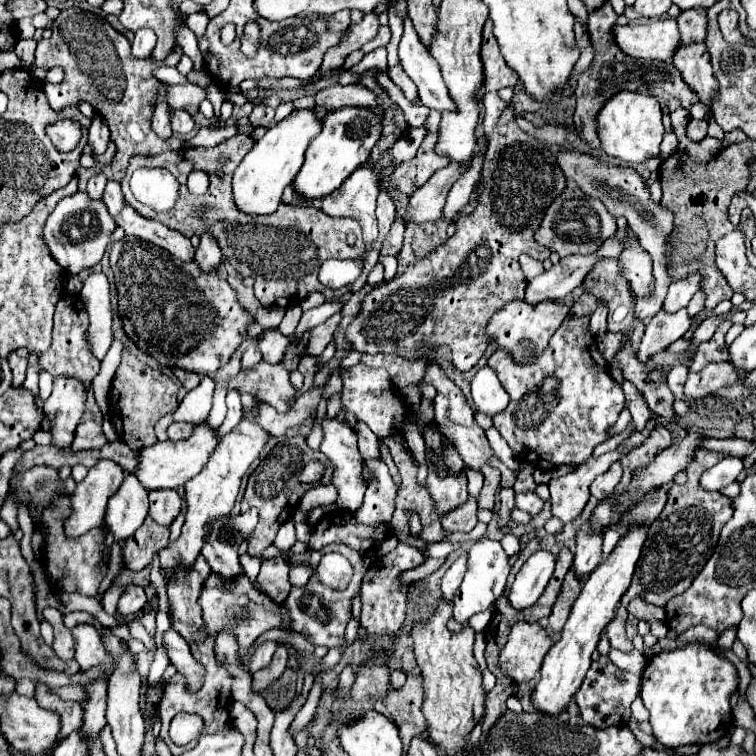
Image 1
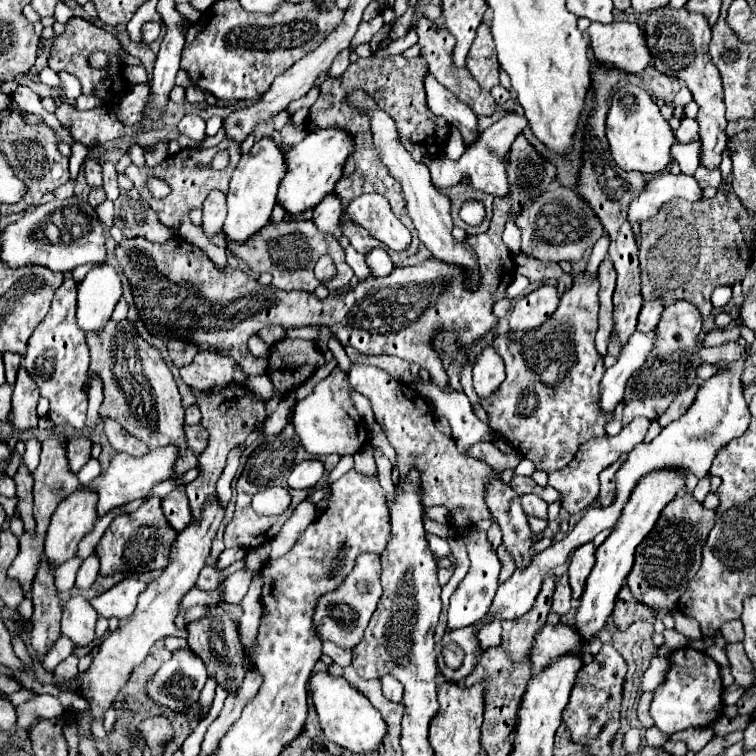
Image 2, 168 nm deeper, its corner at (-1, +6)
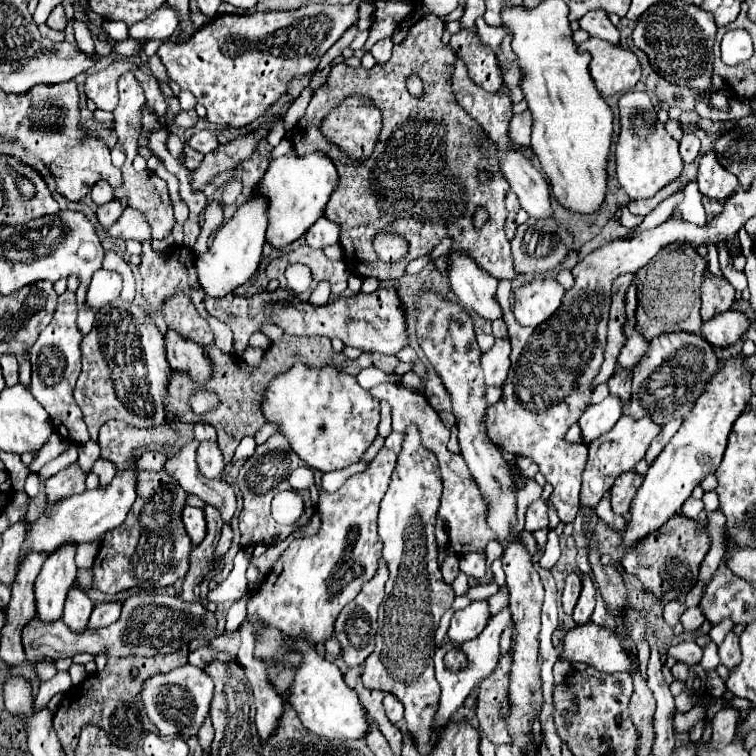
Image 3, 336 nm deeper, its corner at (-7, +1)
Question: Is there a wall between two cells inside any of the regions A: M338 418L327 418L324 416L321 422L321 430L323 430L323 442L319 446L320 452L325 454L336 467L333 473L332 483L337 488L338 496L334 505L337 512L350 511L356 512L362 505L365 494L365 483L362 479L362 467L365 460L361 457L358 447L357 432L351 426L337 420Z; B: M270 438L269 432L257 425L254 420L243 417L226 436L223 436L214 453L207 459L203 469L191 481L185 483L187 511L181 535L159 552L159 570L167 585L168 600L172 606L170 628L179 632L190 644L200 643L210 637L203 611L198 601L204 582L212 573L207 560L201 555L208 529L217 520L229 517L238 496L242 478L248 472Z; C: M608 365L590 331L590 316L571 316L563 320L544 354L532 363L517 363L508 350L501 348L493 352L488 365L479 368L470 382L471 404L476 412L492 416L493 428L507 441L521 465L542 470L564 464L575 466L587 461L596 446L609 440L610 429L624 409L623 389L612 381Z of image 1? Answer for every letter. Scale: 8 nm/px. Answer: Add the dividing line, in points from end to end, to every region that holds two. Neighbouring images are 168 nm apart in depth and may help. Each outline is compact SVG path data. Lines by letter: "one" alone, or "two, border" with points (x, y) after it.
A: one
B: two, border (200, 555), (195, 559), (190, 568), (181, 568), (167, 585)
C: two, border (488, 364), (508, 395), (508, 403), (492, 417)

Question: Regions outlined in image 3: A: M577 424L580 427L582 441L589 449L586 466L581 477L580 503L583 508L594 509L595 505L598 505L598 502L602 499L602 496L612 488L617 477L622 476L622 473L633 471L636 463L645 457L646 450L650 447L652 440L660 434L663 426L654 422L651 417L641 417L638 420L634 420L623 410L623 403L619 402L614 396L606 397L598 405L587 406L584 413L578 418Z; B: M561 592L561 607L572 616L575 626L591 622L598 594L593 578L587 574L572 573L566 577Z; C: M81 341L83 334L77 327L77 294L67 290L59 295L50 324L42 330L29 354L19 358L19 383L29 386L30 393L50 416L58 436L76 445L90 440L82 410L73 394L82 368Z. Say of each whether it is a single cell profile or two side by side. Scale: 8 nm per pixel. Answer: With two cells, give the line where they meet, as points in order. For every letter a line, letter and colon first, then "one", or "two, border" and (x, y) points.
A: two, border (625, 412), (617, 419), (608, 432), (597, 436), (587, 445)
B: two, border (582, 575), (581, 589), (571, 614)
C: two, border (28, 355), (30, 363), (29, 385)

